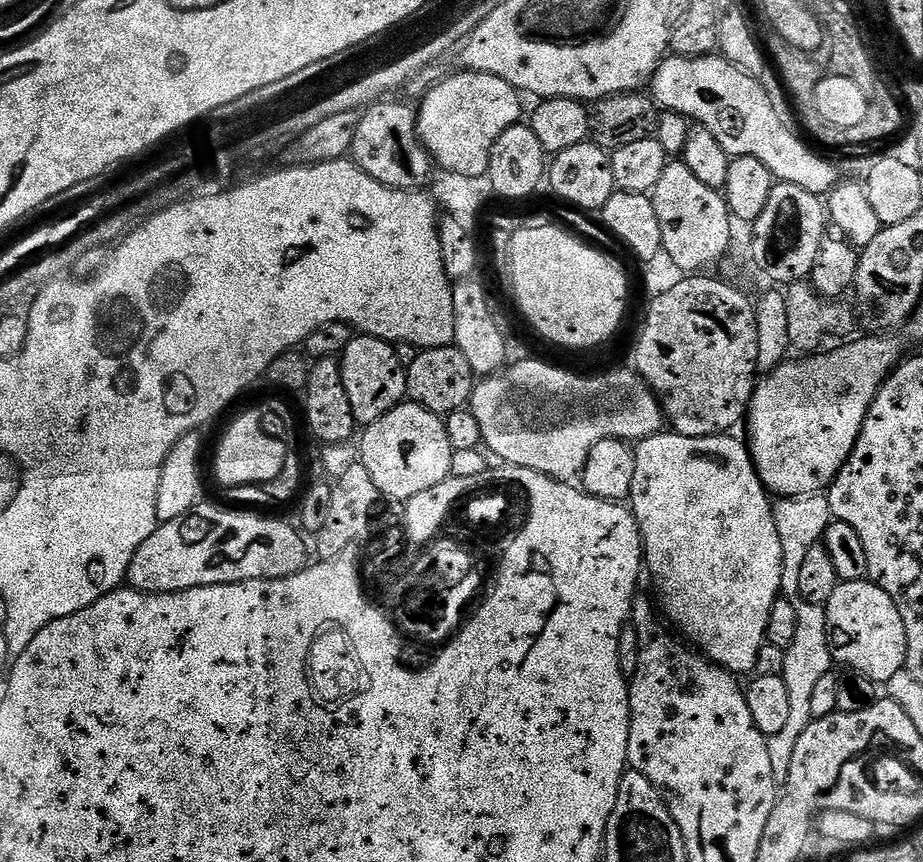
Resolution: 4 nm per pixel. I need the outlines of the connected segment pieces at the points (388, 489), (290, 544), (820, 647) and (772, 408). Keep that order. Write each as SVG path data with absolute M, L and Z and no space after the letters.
M402 402L363 429L359 463L366 466L381 497L406 502L452 475L452 447L441 417L411 402Z
M200 506L193 511L187 512L182 518L174 518L174 522L160 524L154 530L154 534L150 534L150 538L146 538L146 542L142 542L142 546L138 546L138 554L134 554L134 562L130 562L130 570L126 577L127 583L131 587L138 592L181 592L191 588L214 586L215 584L237 584L247 580L277 580L278 578L286 578L287 576L298 574L309 563L308 552L310 556L310 548L309 545L308 548L304 545L303 538L305 539L305 537L295 527L292 529L286 521L271 520L268 516L255 516L252 512L227 512L224 508L204 507Z
M800 602L796 604L796 609L798 610L798 631L793 644L786 650L786 666L783 674L786 695L790 698L790 719L787 720L782 731L768 737L770 766L774 766L774 778L778 782L787 781L790 762L794 762L794 746L798 746L798 738L802 738L802 730L806 730L806 726L813 721L810 714L810 697L816 683L834 668L832 651L828 645L825 605Z
M864 334L861 340L852 340L833 352L820 350L796 358L800 360L788 360L757 383L756 393L748 403L746 443L760 481L773 497L814 496L831 486L842 466L852 457L868 407L905 355L903 346L894 337L892 334Z

